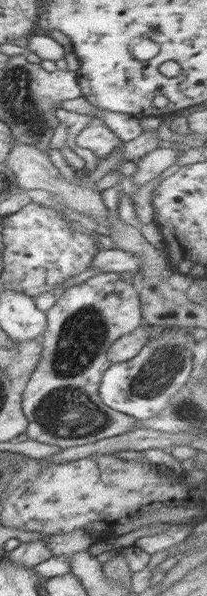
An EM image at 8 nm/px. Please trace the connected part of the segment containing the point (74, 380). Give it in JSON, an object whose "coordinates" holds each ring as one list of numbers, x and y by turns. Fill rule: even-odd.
{"coordinates":[[103,272,93,276,78,286,62,290,53,306,46,311,46,317,42,357,22,393,22,411,28,420,25,434,29,439,65,449,144,428,140,427,136,418,109,408,98,395,100,381,112,365,107,358,109,347,115,340,144,323,139,294,134,290,131,280,123,280,121,273]]}

